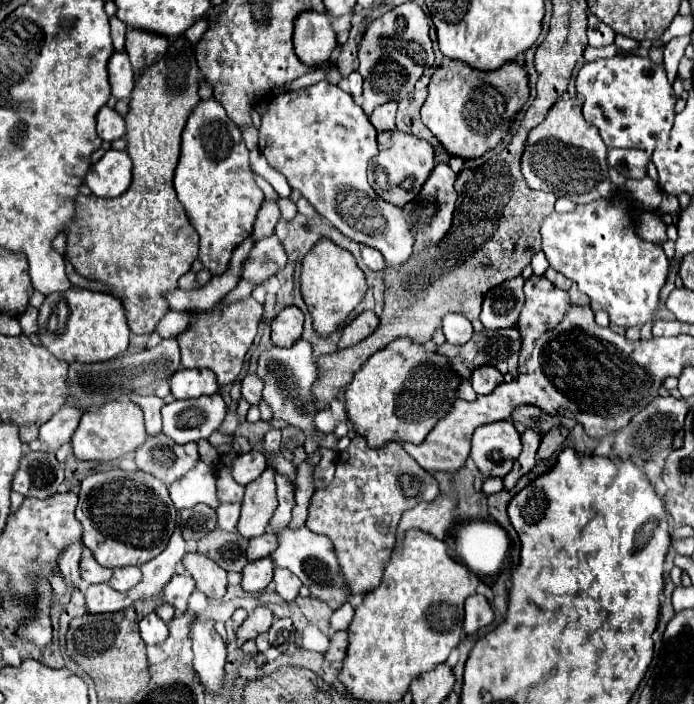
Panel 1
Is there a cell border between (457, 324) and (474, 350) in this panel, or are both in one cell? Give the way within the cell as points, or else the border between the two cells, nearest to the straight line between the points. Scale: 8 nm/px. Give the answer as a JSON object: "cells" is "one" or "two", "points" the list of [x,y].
{"cells":"two","points":[[446,342],[449,342],[453,345],[467,344],[468,340],[471,340],[473,338],[473,333]]}

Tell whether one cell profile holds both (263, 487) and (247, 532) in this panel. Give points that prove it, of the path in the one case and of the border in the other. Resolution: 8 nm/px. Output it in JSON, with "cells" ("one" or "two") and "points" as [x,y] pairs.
{"cells":"one","points":[[248,531]]}

